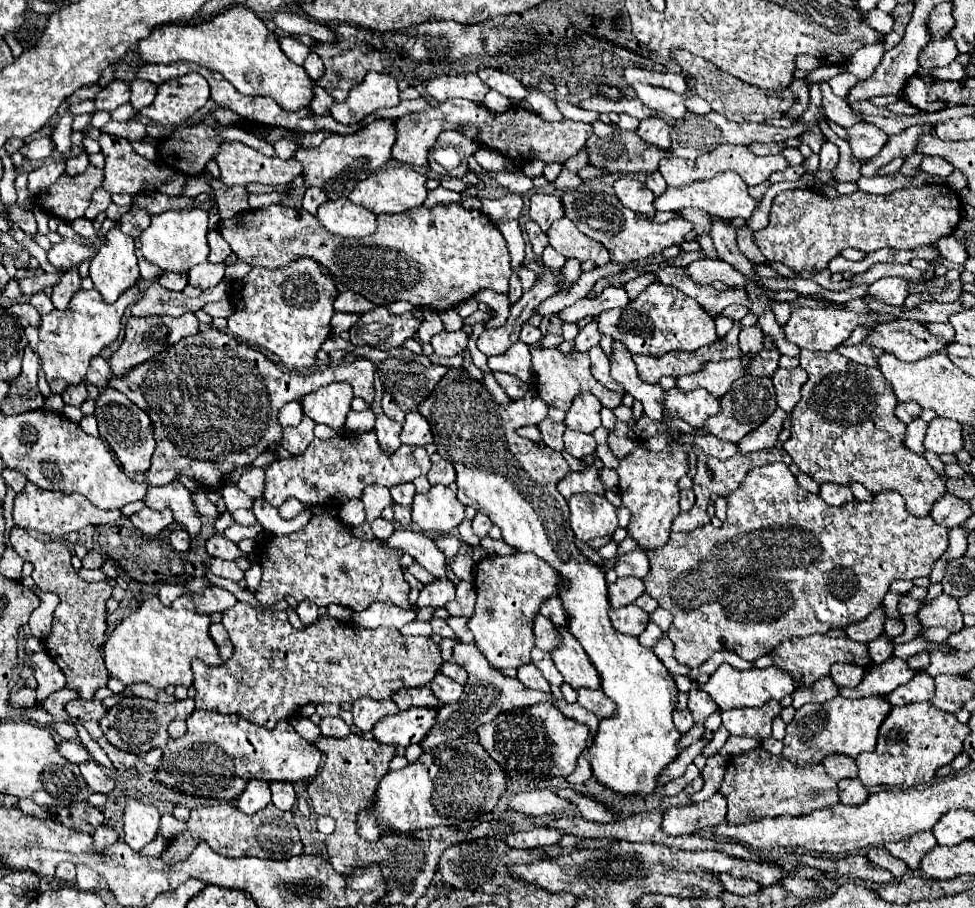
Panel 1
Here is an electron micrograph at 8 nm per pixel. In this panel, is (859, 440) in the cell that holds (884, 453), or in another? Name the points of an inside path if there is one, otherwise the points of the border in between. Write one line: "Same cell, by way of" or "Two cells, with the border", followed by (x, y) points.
Same cell, by way of (870, 449)

